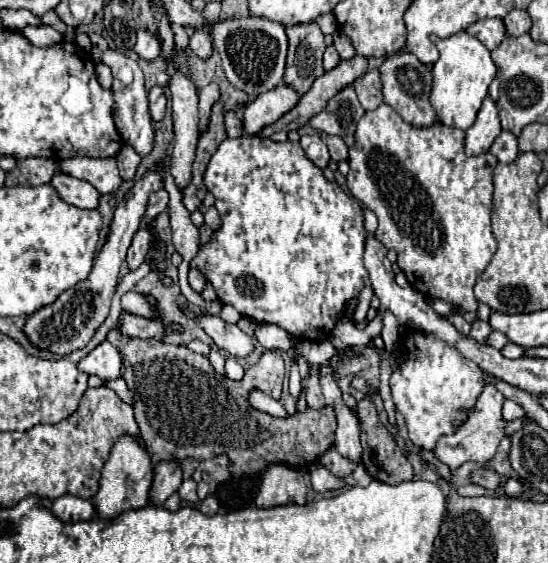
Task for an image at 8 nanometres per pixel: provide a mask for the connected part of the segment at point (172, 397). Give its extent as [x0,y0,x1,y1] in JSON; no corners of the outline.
[108,331,336,477]

